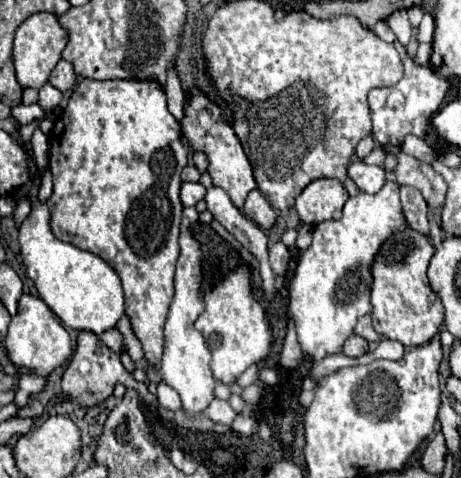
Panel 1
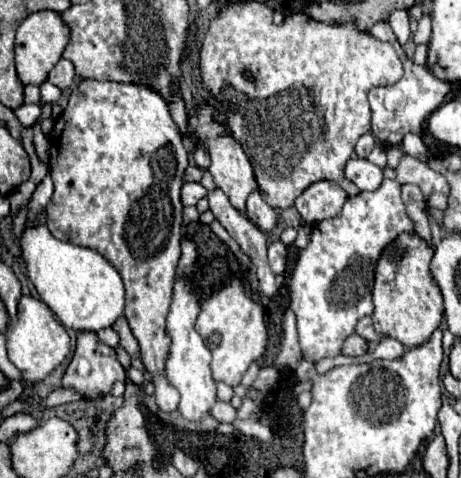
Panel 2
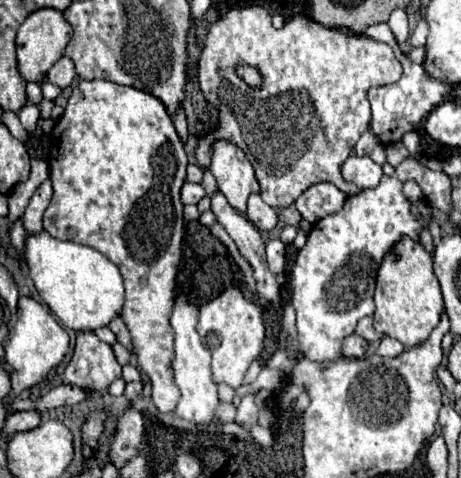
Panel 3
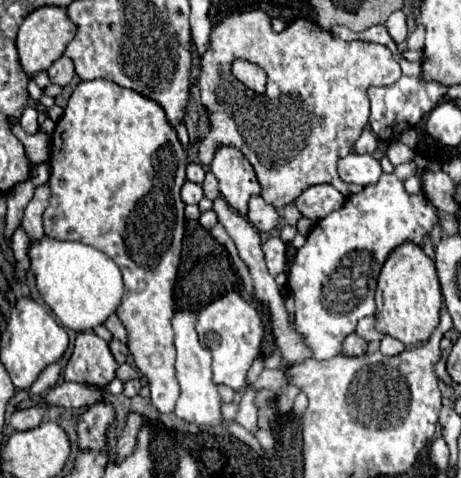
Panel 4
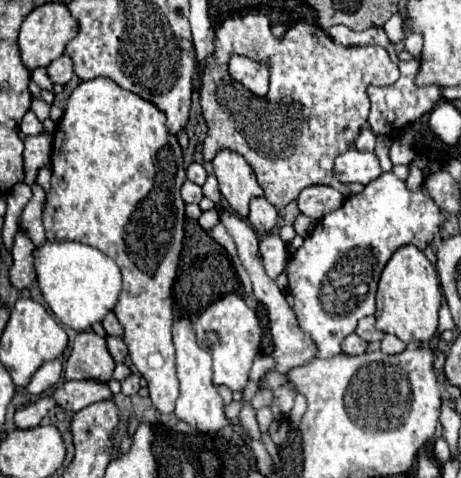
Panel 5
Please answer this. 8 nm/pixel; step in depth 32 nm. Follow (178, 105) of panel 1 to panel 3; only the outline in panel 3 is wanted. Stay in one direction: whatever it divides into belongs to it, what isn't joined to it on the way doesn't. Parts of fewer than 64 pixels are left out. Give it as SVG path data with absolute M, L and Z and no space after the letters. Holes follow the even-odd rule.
M180 108L180 110L176 112L176 116L174 116L174 126L176 126L178 136L186 142L186 140L188 140L188 130L186 130L186 116L184 116L182 108Z

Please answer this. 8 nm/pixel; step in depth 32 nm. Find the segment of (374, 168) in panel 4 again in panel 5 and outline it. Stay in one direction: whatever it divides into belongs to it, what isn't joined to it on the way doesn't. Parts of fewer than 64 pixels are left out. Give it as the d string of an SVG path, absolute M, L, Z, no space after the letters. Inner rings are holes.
M354 146L342 152L334 162L334 176L342 184L350 184L350 182L368 184L380 174L382 170L380 170L378 158L372 152L360 152Z

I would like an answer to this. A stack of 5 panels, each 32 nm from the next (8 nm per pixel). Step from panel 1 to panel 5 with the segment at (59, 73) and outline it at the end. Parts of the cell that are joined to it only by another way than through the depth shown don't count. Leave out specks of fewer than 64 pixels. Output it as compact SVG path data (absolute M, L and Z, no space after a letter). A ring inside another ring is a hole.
M62 54L60 58L56 58L50 66L48 66L48 78L52 80L52 84L68 84L70 78L74 74L74 64L72 58Z

